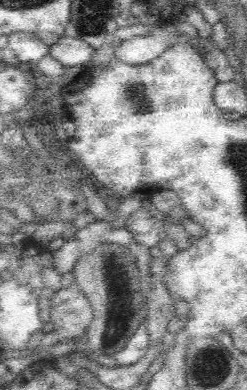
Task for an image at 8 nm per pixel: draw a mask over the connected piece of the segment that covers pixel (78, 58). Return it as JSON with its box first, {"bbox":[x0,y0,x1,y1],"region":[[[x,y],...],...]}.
{"bbox":[49,36,94,67],"region":[[[61,36],[57,42],[49,45],[49,55],[61,62],[64,67],[89,66],[94,48],[80,38]]]}

